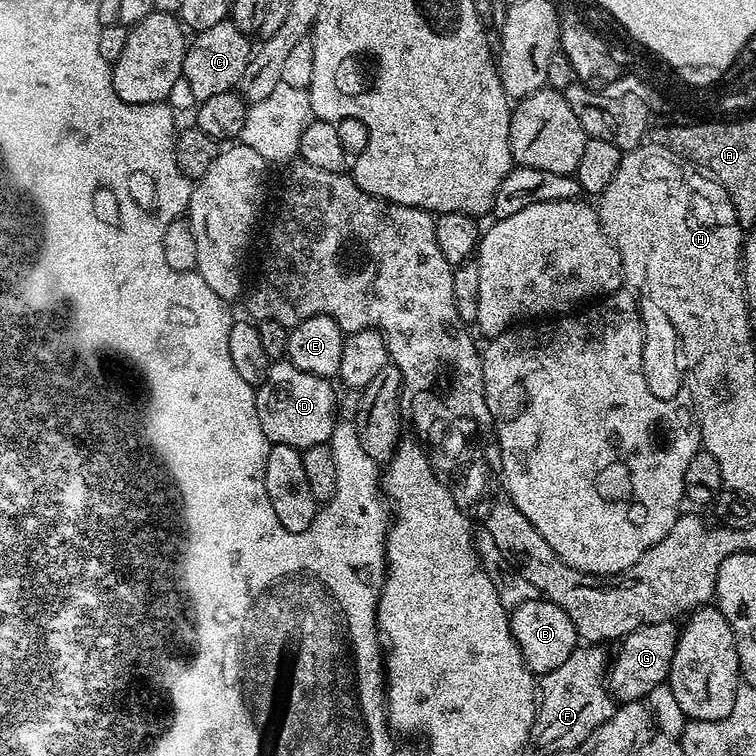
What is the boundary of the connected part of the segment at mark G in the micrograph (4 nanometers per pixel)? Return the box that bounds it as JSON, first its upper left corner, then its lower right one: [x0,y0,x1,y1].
[607,620,680,701]

